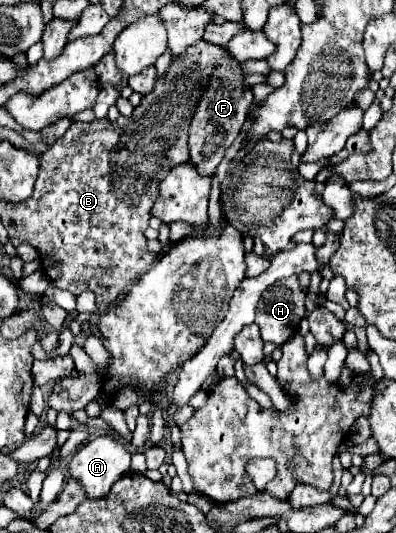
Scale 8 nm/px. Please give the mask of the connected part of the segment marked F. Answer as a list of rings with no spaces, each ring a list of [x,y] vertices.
[[[227,55],[223,61],[219,61],[207,85],[207,91],[201,95],[199,105],[195,109],[195,117],[189,129],[189,163],[195,165],[195,169],[199,169],[199,173],[205,177],[217,171],[217,165],[221,163],[225,151],[237,139],[241,125],[247,119],[249,107],[253,103],[253,91],[245,85],[243,79],[243,65],[231,55]]]

